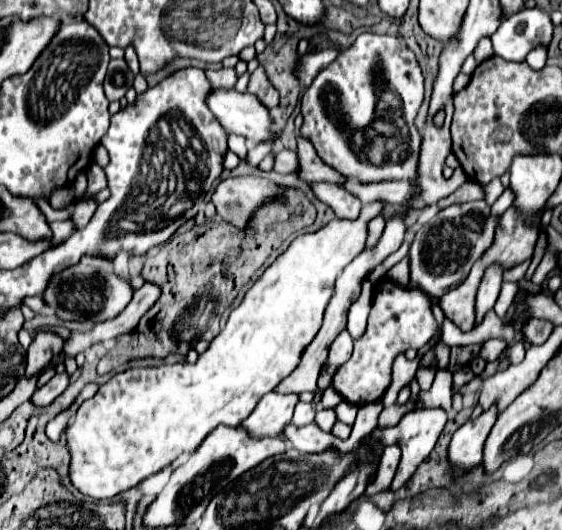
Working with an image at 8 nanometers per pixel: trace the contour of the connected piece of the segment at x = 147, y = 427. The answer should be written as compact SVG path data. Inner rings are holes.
M381 201L369 203L361 209L359 219L333 219L323 229L311 235L297 237L289 249L255 281L245 293L241 305L231 311L223 331L211 341L211 347L199 355L195 365L161 365L149 369L127 369L113 375L99 387L95 397L81 403L77 415L69 421L67 443L71 453L71 481L73 485L93 497L107 499L135 487L149 475L161 471L181 453L197 449L201 441L221 423L237 427L255 409L259 399L273 391L301 361L305 345L313 341L323 323L323 311L333 295L337 275L363 251L367 239L367 221L379 215Z

